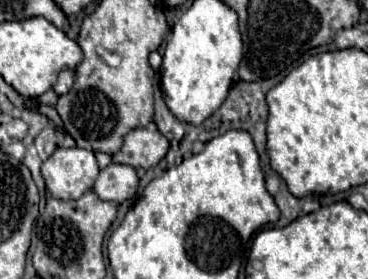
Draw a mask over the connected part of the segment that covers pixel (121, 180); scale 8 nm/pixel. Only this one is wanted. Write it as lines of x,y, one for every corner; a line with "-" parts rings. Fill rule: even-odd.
109,164
99,172
93,192
105,202
121,204
123,200
129,200
137,192
137,186
139,186
139,178
133,166

